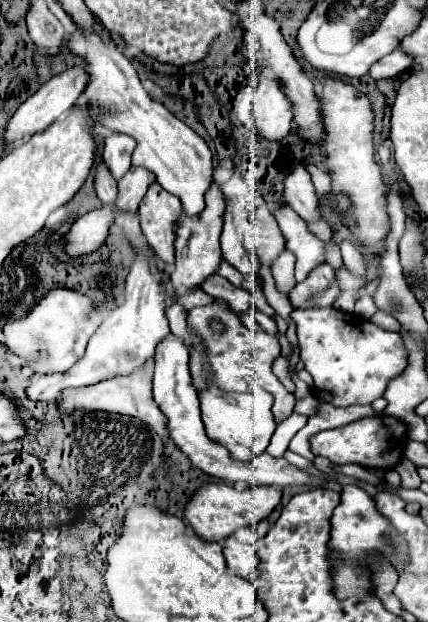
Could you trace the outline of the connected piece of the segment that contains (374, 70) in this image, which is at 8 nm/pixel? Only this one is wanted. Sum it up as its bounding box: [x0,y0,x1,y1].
[368,49,412,81]

